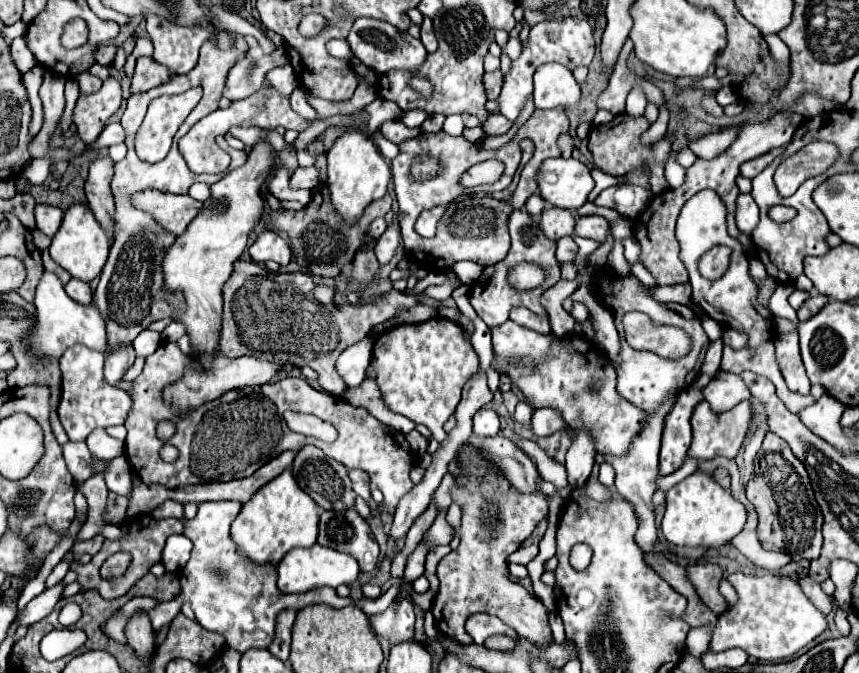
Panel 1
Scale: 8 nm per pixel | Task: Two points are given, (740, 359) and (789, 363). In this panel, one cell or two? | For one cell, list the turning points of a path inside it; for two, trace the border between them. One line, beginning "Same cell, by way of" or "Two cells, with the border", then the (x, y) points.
Two cells, with the border (772, 340), (776, 347), (776, 358), (788, 388), (792, 392), (801, 395), (808, 395), (810, 393)

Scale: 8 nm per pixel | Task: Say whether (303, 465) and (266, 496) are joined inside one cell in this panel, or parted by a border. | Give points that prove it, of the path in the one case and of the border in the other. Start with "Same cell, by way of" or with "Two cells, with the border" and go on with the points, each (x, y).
Two cells, with the border (291, 467), (298, 486), (308, 496), (312, 497), (312, 500), (319, 506), (320, 511)

